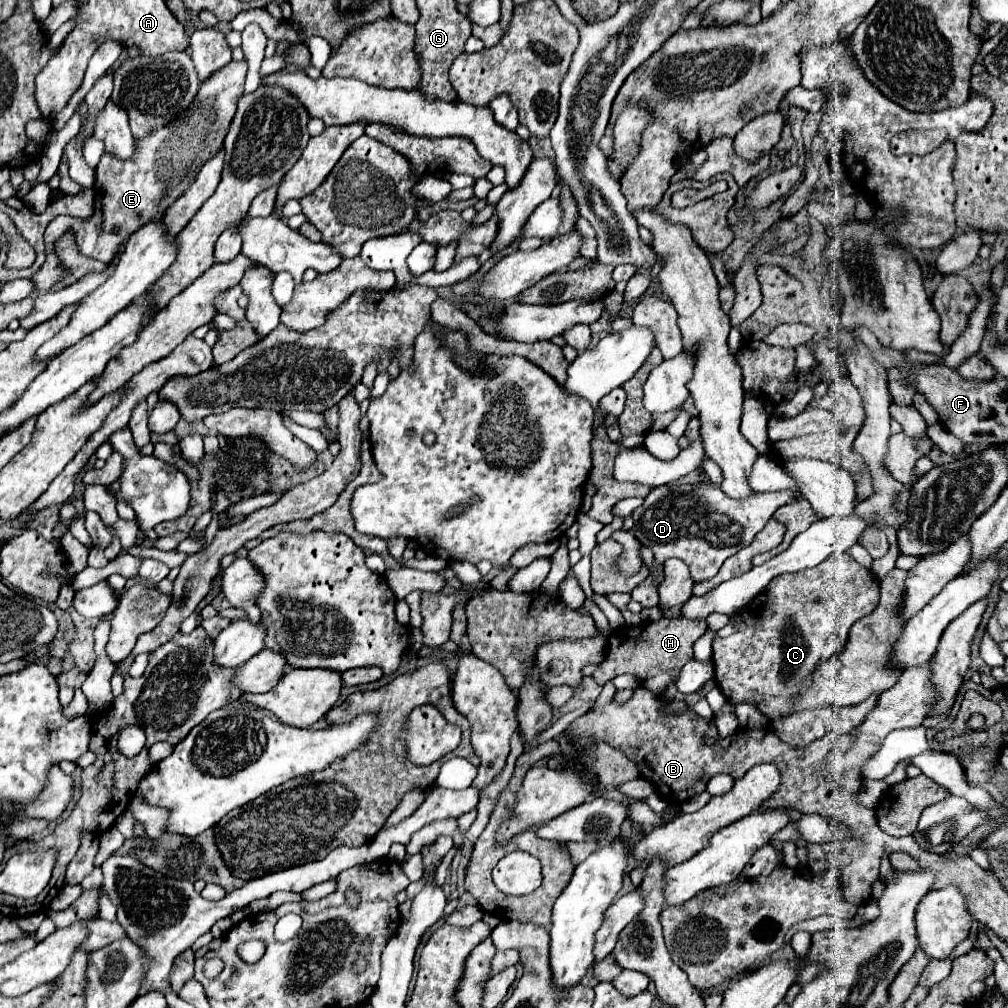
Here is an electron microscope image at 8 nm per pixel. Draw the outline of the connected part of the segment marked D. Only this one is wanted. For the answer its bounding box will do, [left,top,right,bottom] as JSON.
[634,483,796,581]

